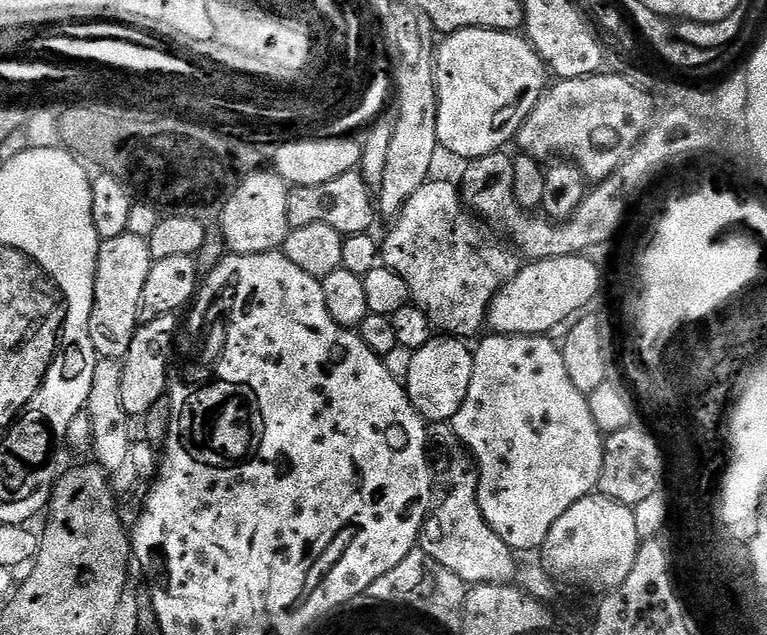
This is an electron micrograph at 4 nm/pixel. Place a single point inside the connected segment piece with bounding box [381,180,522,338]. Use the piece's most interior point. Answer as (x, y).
(453, 269)

